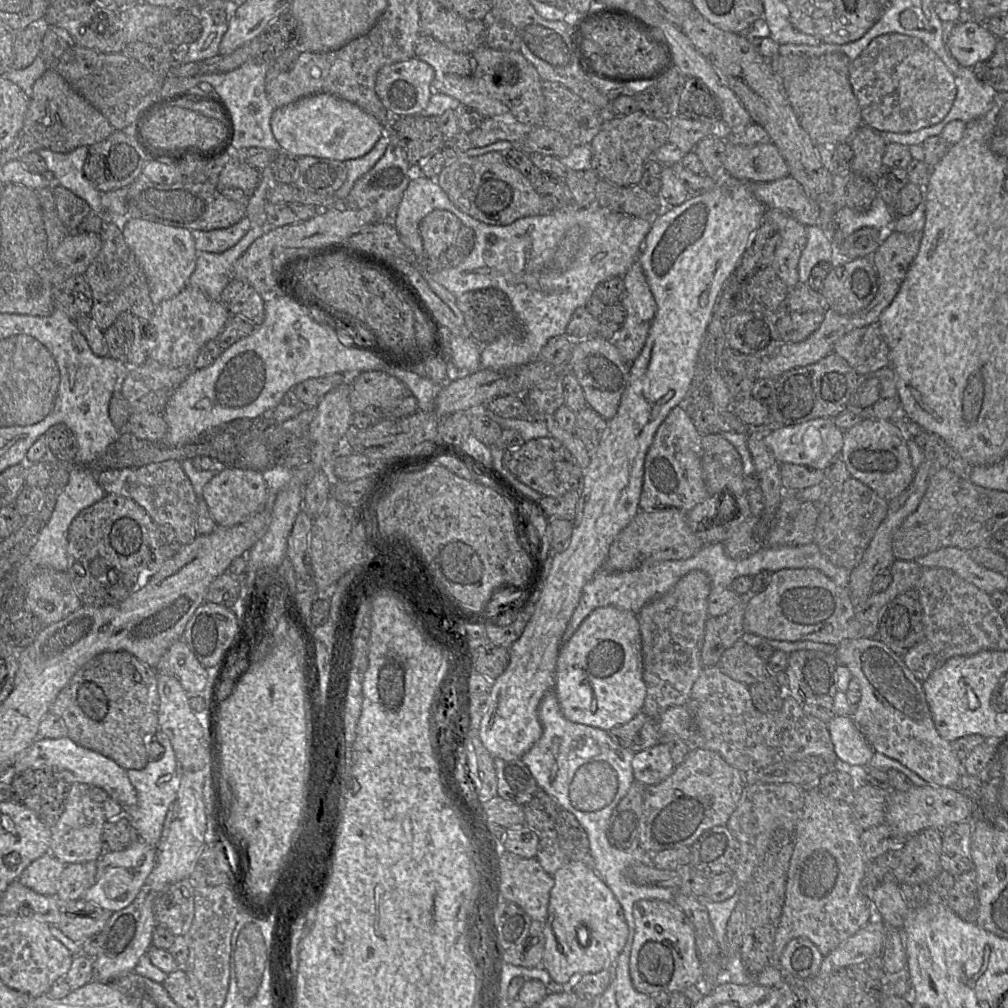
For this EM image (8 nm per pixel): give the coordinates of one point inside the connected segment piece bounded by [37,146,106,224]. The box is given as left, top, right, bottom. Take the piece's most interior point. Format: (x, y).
(66, 169)

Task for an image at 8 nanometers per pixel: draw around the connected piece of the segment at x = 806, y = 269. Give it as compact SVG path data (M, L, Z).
M806 226L807 243L798 262L799 283L807 283L812 268L821 261L829 261L832 264L832 267L841 264L838 244L833 242L833 231L835 230L825 232L819 226Z

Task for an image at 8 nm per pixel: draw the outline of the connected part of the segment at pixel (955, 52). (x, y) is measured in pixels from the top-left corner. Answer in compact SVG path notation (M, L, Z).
M971 19L957 21L946 37L951 55L961 66L969 68L988 60L997 42L998 38L984 25Z

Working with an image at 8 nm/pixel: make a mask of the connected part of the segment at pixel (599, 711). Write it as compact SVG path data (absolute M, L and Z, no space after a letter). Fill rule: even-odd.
M616 607L593 610L569 641L561 645L556 662L554 692L565 718L605 731L628 723L643 711L646 684L643 679L642 642L637 614Z

